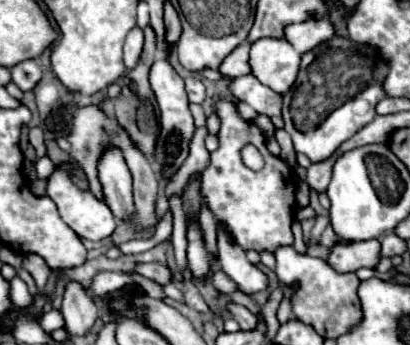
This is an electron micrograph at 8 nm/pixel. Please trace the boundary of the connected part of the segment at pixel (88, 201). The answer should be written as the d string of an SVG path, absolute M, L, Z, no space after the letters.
M63 164L61 168L57 168L49 180L47 180L47 196L57 204L61 218L65 220L65 224L81 238L87 240L103 240L107 236L113 234L115 230L115 216L111 214L109 206L101 200L95 200L95 196L91 196L91 192L79 190L71 180L69 180L69 164Z

